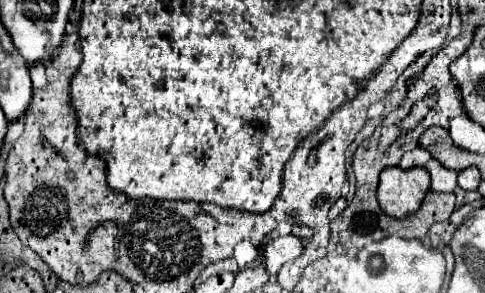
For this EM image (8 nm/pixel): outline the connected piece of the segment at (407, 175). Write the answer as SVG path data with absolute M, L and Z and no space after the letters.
M386 167L380 173L380 183L378 183L378 203L384 213L400 219L410 213L416 213L430 189L430 175L424 167L412 167L412 169L400 169L400 167Z

